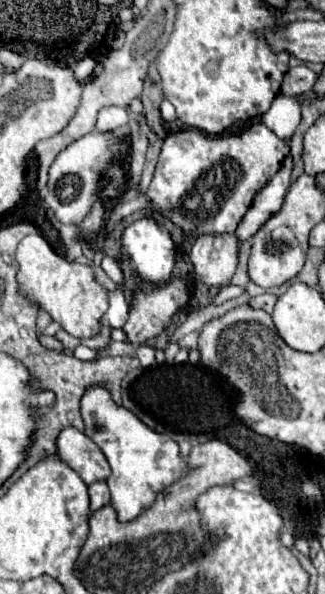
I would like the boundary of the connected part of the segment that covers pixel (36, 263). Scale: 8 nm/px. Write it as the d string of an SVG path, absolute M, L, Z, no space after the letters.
M39 233L27 235L19 243L17 263L17 281L21 285L21 291L31 301L37 301L67 333L71 333L73 337L93 337L95 333L99 333L99 319L107 311L107 289L97 285L89 265L67 263L47 245L47 241Z

